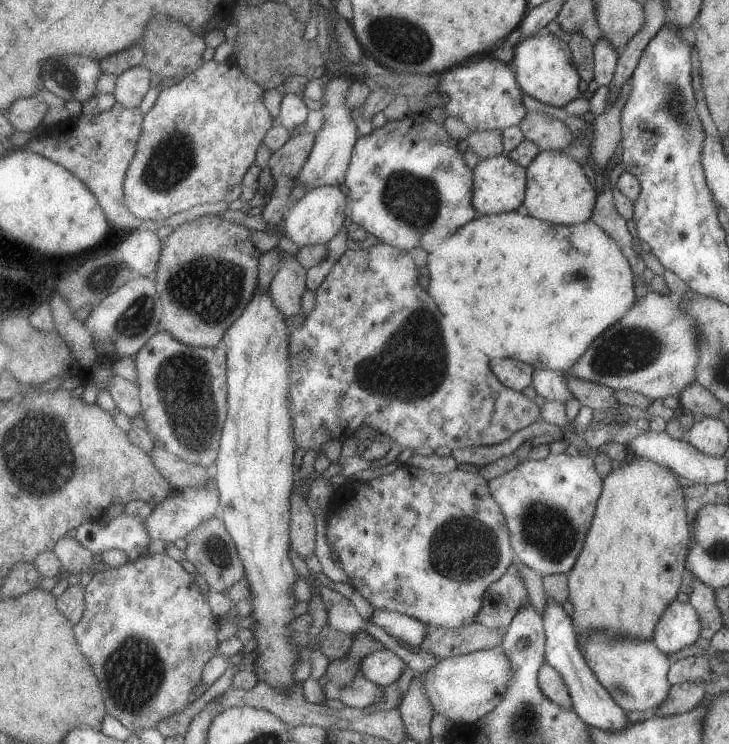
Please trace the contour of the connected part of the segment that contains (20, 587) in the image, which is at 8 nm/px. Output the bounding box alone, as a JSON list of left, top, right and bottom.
[2,563,43,598]

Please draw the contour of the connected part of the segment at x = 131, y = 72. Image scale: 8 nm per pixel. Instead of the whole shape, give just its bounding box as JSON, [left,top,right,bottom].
[113,65,152,108]

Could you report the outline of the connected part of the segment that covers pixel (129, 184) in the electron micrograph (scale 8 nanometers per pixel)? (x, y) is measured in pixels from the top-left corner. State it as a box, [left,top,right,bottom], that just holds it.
[124,60,274,222]

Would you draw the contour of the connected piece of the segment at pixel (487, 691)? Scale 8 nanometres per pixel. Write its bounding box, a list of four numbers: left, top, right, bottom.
[421,645,512,724]

